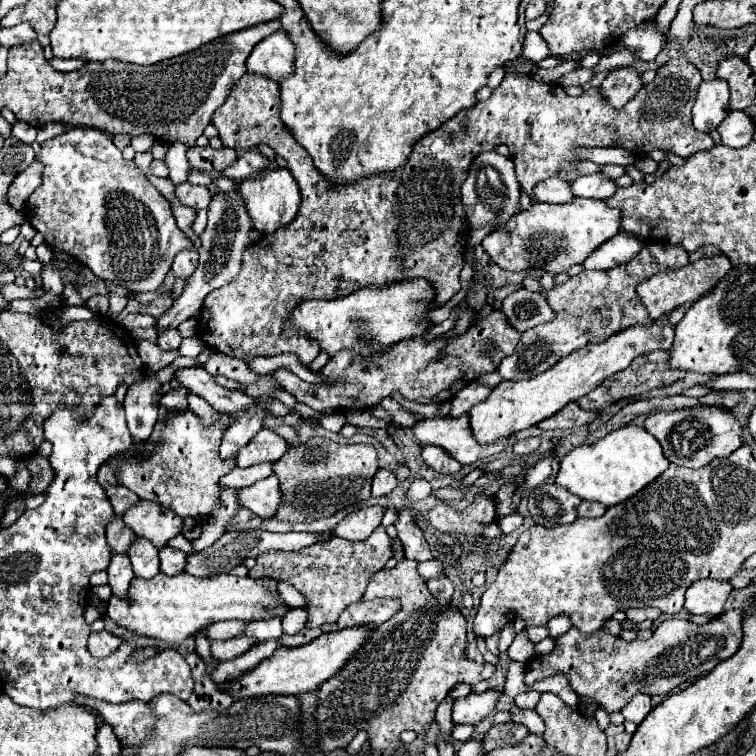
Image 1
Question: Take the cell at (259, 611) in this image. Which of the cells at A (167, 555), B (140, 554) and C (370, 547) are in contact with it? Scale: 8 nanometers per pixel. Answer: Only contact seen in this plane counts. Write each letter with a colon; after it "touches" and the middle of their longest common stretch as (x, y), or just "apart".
A: touches (172, 575)
B: touches (149, 578)
C: touches (265, 574)

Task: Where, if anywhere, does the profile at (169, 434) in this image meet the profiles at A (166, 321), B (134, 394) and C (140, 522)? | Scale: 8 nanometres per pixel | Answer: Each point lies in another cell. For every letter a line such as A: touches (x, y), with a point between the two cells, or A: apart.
A: apart
B: touches (152, 431)
C: touches (162, 506)

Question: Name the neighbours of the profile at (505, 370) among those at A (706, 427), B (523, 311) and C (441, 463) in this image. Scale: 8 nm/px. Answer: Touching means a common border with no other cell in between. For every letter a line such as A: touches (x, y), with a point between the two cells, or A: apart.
A: apart
B: touches (544, 322)
C: apart

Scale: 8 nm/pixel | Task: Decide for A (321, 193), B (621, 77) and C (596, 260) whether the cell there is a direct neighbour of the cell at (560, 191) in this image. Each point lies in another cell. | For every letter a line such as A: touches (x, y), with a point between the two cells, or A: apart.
A: touches (538, 184)
B: apart
C: apart

